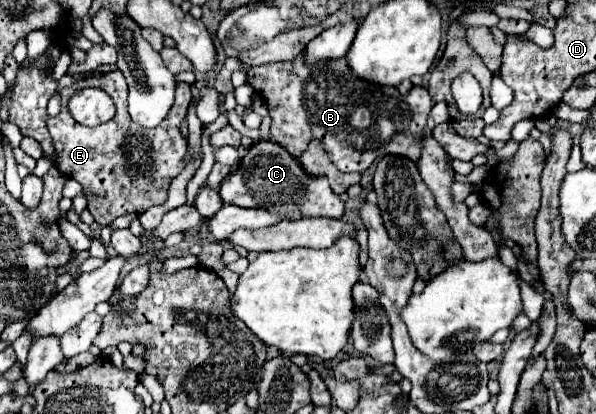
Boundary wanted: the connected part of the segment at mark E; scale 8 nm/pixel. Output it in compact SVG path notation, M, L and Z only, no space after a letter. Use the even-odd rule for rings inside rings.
M105 74L99 78L89 78L79 84L73 84L61 90L63 108L55 118L47 120L49 134L53 138L57 168L67 176L77 180L83 186L87 198L87 210L93 214L95 222L101 226L111 224L115 218L125 214L143 214L149 206L163 204L171 180L185 168L183 156L187 150L187 140L181 136L179 126L187 108L191 104L191 86L185 82L177 84L175 104L169 116L153 130L133 124L127 112L127 82L123 74ZM95 86L105 90L115 102L115 116L99 124L97 128L87 128L77 124L69 112L71 92L77 88Z

